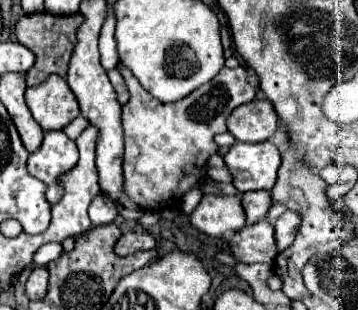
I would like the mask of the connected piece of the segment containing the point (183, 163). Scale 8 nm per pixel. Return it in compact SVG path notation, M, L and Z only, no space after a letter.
M118 62L116 68L130 88L130 102L122 108L126 144L124 188L130 198L144 210L164 210L166 206L180 202L190 188L200 186L200 178L206 178L206 184L200 186L204 194L222 194L206 176L206 162L212 154L216 154L214 136L226 132L226 118L230 112L256 98L256 86L250 82L248 70L244 66L220 70L216 78L186 98L164 104L148 94L122 62Z

